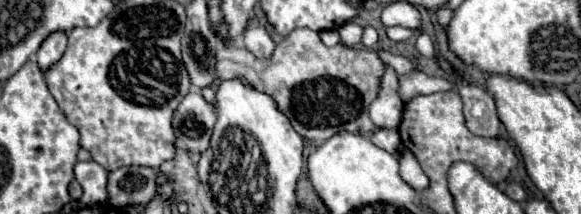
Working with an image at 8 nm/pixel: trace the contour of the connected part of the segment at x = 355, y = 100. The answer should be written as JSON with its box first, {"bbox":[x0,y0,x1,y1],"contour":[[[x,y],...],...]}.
{"bbox":[216,28,384,140],"contour":[[[298,28],[292,30],[280,44],[270,58],[254,58],[250,50],[238,48],[238,44],[224,46],[216,52],[216,74],[220,80],[228,78],[244,78],[250,86],[270,94],[276,100],[278,110],[282,110],[288,118],[292,128],[308,140],[328,140],[338,132],[352,132],[352,134],[370,134],[376,130],[372,120],[368,118],[368,104],[376,98],[378,84],[384,72],[384,62],[372,52],[364,48],[348,48],[344,44],[336,44],[332,48],[324,46],[314,30]]]}

